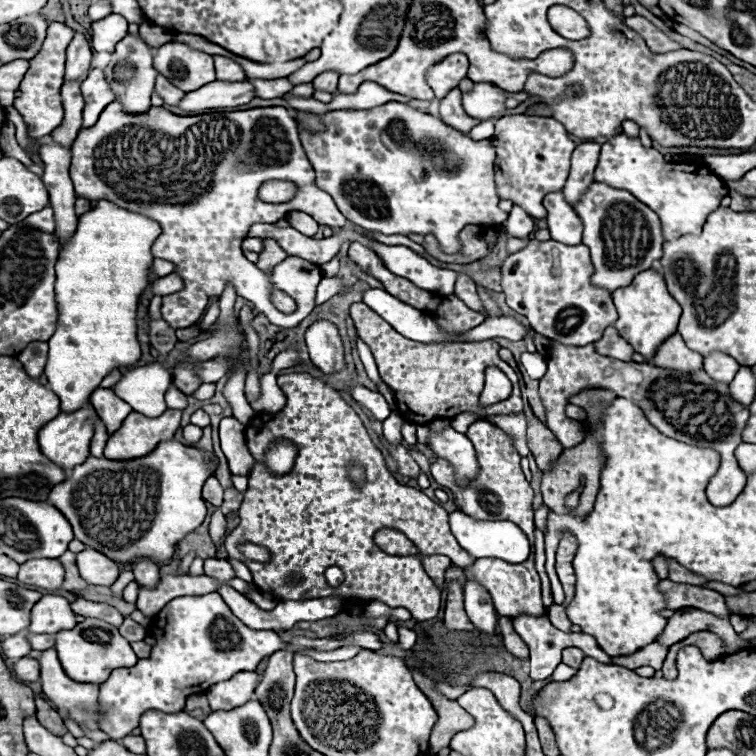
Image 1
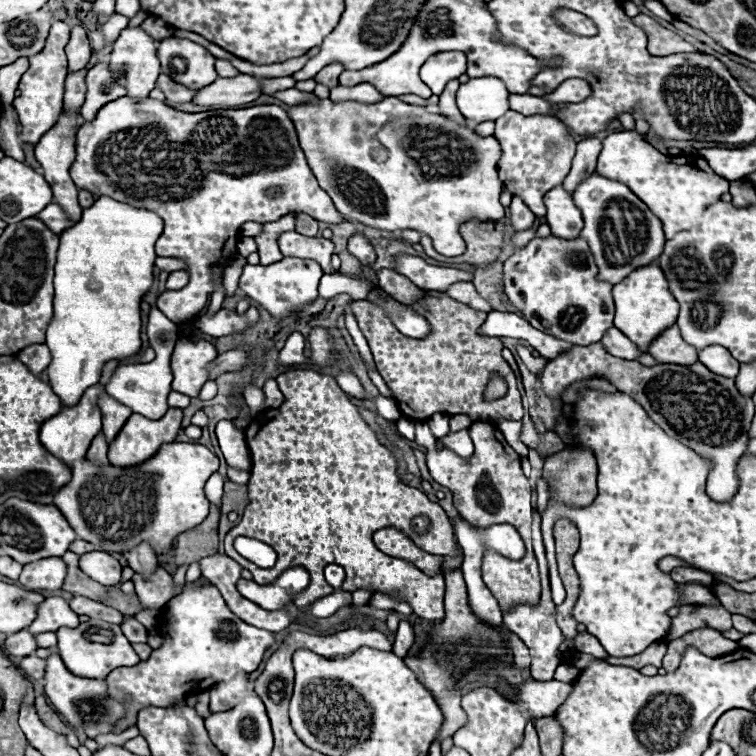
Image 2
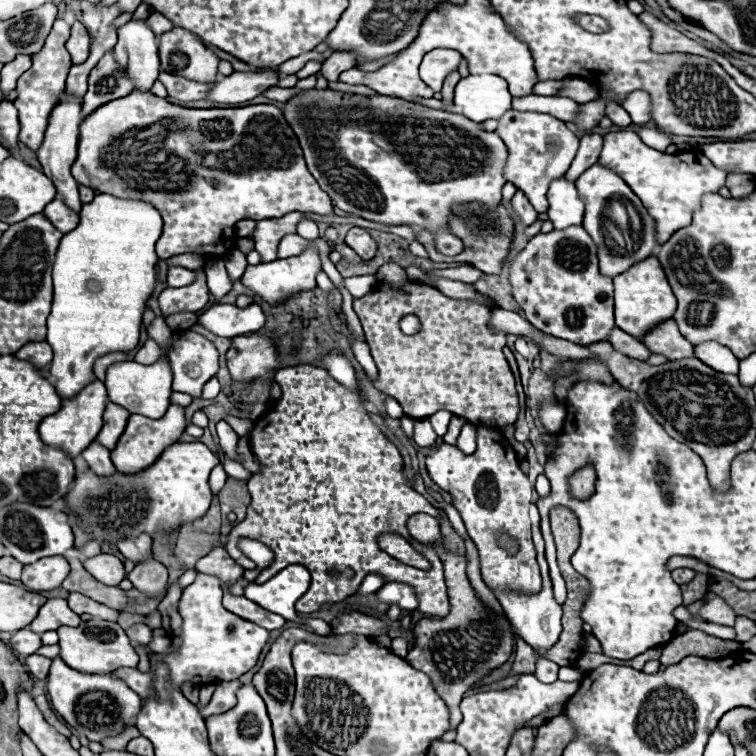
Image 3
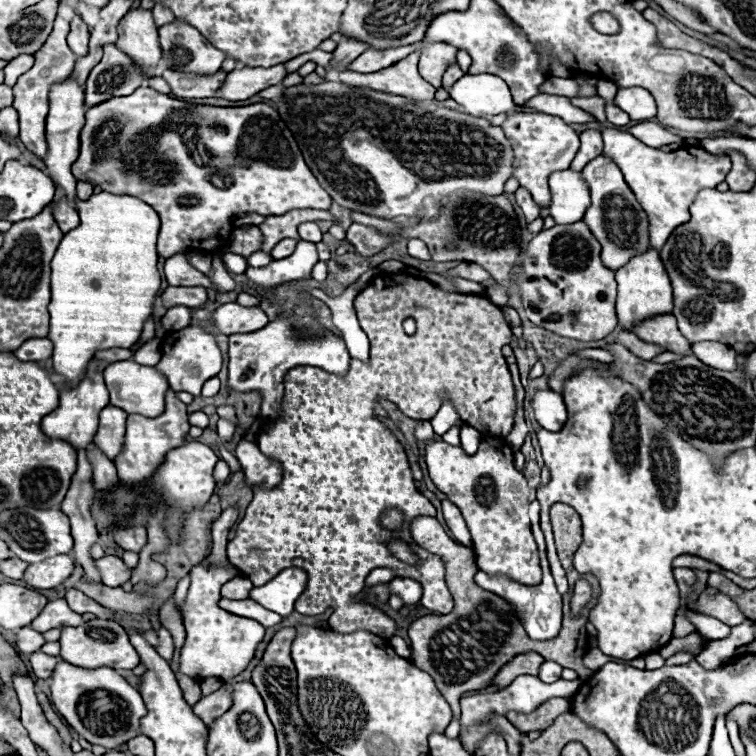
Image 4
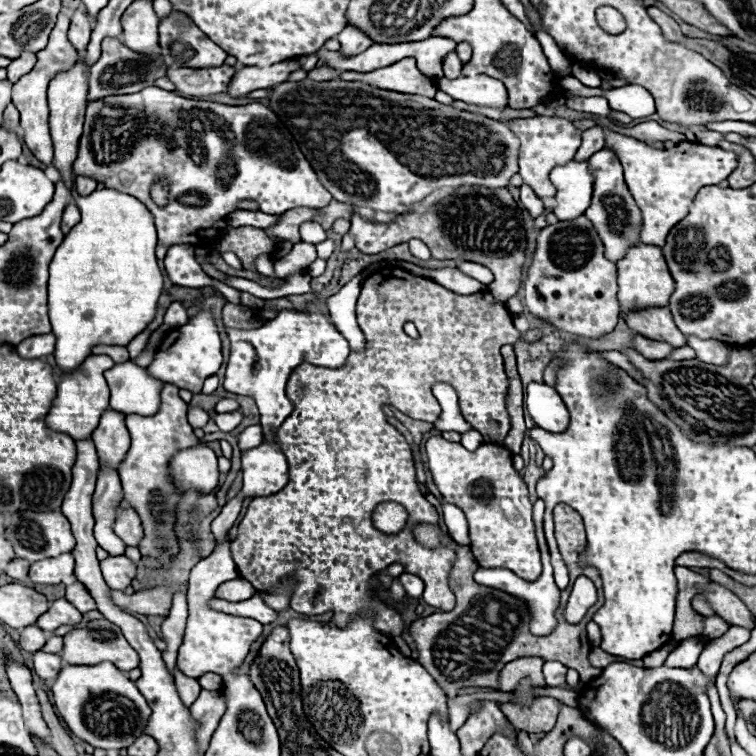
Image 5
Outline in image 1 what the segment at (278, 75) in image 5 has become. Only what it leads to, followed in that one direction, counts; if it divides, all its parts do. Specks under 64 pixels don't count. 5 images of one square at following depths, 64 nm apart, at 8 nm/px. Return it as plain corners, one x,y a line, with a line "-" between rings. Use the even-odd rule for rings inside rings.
248,78
242,82
210,82
204,88
198,88
196,92
188,92
184,100
178,104
186,112
194,110
206,110
206,108
234,108
248,104
256,96
254,86

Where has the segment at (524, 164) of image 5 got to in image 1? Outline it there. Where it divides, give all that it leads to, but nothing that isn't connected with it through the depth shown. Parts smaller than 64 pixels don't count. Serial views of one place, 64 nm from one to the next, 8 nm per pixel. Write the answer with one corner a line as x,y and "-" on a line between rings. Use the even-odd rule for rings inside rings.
510,114
496,120
496,132
492,136
496,148
496,186
498,196
508,198
522,206
534,220
546,218
546,208
542,200
550,192
564,188
570,172
570,158
576,144
570,140
566,128
552,118

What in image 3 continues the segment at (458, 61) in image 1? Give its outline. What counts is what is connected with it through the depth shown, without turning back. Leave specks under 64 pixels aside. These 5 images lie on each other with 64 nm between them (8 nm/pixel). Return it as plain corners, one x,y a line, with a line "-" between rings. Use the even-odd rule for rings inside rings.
436,48
432,52
426,52
426,56
420,64
420,78
434,92
440,92
444,78
450,72
458,70
460,60
462,60
462,56
456,50
450,50
450,48

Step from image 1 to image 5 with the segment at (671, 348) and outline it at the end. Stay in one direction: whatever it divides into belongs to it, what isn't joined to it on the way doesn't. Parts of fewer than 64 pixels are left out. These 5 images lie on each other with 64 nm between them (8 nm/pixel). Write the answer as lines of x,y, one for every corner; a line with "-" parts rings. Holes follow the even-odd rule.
664,306
664,308
642,308
642,310
632,310
632,312
626,312
622,316
626,320
626,324
650,338
650,340
658,340
658,342
668,342
672,344
674,348
682,348
686,346
686,338
684,334
676,328
674,320
672,320
672,314
670,310

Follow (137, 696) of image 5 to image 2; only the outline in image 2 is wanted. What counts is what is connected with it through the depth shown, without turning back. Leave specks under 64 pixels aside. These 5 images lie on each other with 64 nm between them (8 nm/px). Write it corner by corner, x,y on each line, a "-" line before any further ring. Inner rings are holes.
52,654
46,658
46,676
44,676
44,692
48,700
52,702
54,710
74,728
80,728
88,734
88,738
96,738
100,734
112,734
116,720
124,718
126,704
120,700
112,700
108,696
108,684
106,680
92,680
92,678
80,678
68,668
64,668
64,662
58,654

